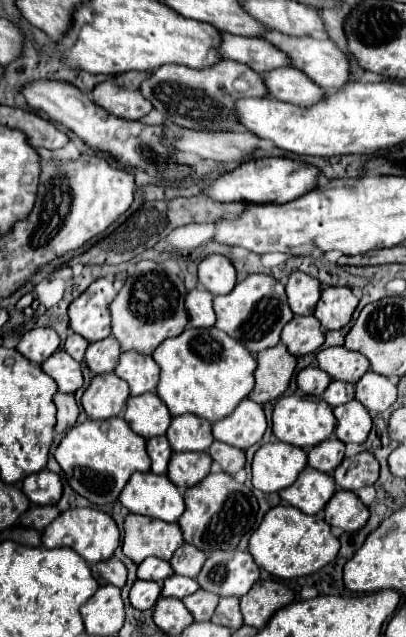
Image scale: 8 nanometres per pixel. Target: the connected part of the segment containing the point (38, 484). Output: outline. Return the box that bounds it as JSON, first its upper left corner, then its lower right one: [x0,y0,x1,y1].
[23,469,61,505]

